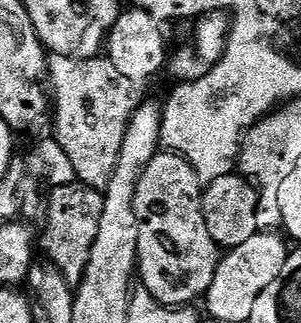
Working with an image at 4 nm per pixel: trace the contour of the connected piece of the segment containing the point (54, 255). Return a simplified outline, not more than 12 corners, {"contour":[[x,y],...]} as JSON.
{"contour":[[82,184],[45,198],[46,261],[83,281],[103,196]]}

